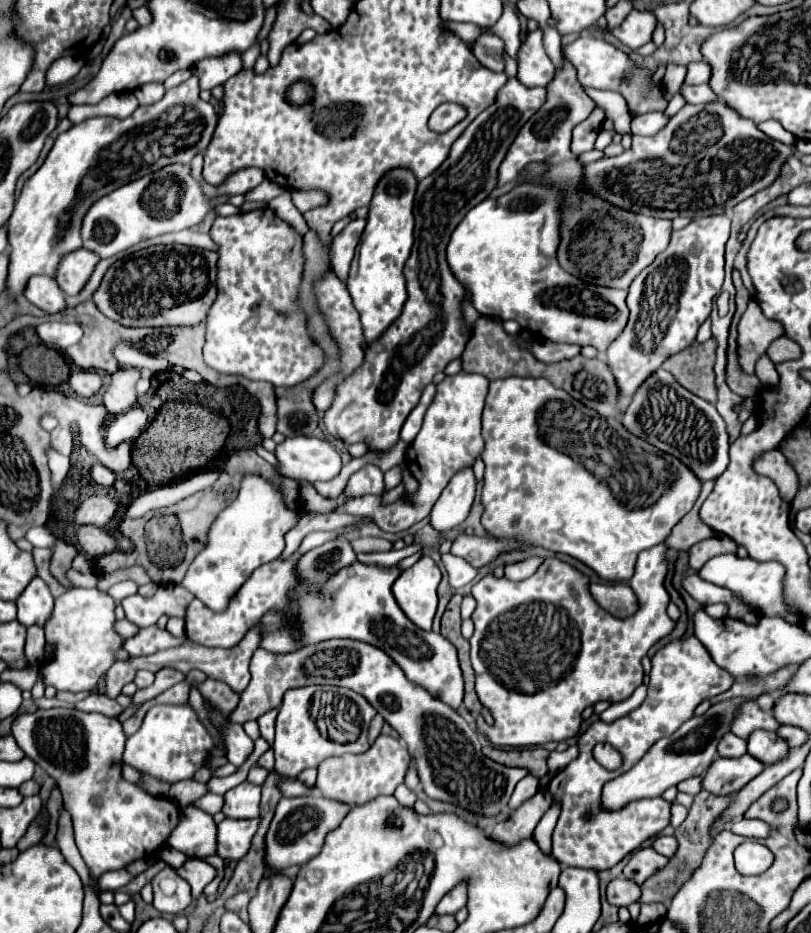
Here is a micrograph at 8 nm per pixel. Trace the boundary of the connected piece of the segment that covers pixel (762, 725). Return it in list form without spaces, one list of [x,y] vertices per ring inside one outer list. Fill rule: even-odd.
[[[749,701],[749,703],[741,703],[741,707],[737,709],[735,719],[731,721],[731,733],[735,733],[741,739],[747,739],[749,731],[755,731],[755,729],[775,731],[777,725],[779,723],[773,719],[771,713],[761,711],[755,701]]]

